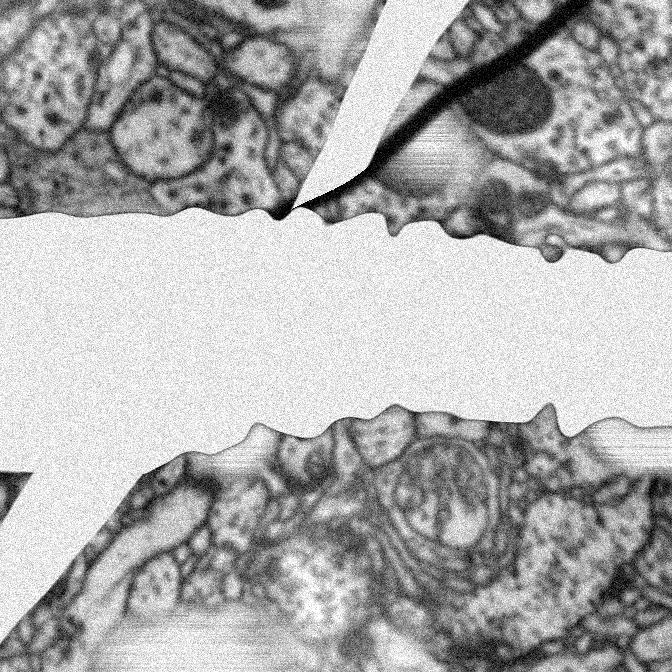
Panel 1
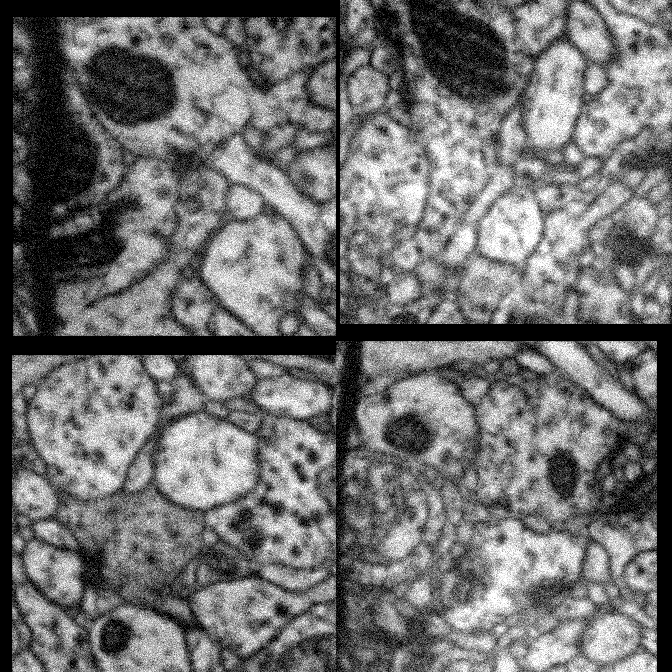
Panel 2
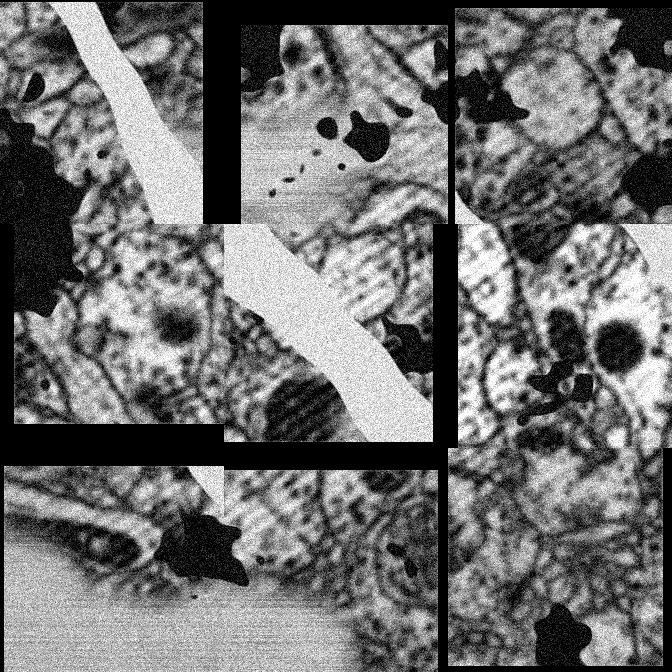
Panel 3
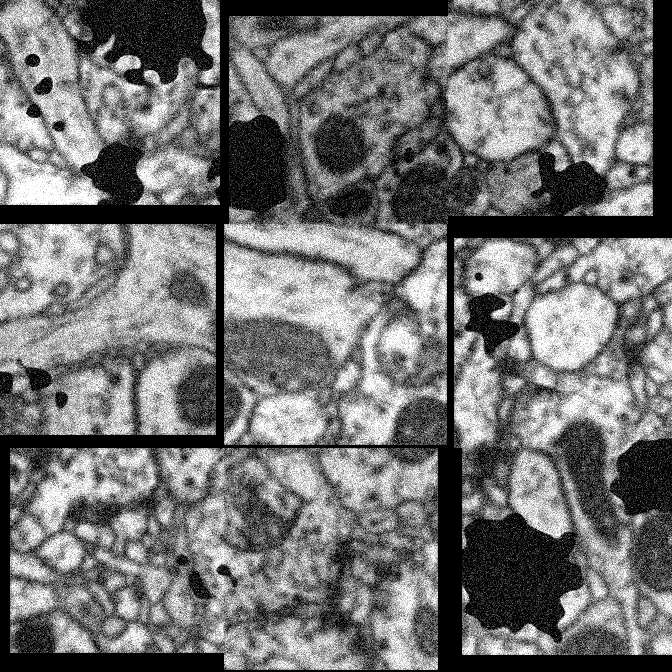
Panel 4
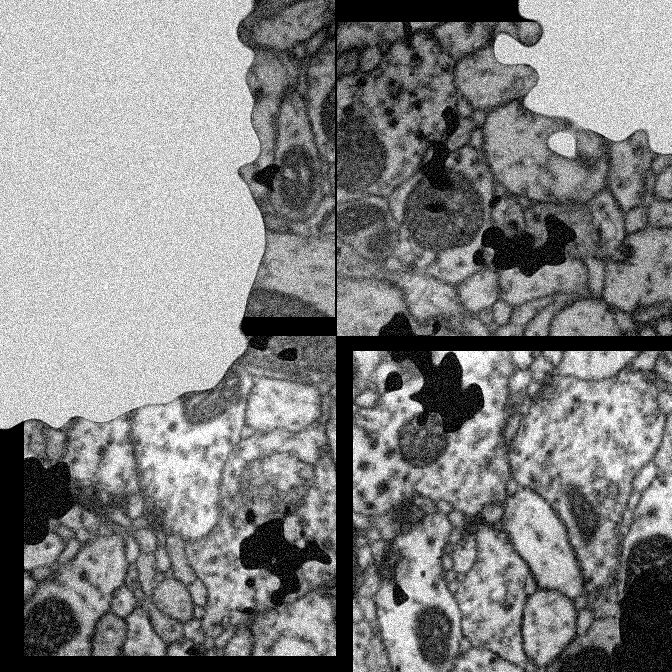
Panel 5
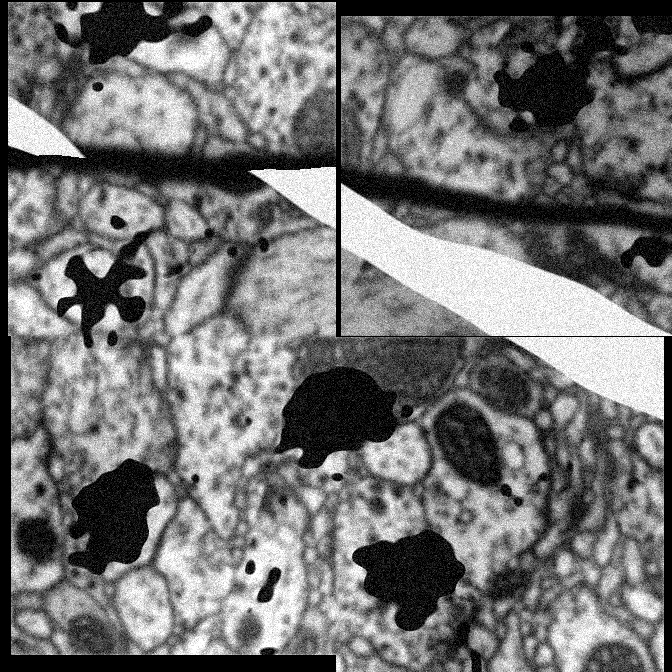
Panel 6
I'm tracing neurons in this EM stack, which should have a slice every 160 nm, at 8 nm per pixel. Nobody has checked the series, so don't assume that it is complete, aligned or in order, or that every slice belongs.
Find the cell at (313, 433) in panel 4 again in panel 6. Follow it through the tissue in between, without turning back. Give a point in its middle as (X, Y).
(403, 455)

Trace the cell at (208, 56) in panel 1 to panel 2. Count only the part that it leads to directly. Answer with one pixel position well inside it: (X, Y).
(222, 375)

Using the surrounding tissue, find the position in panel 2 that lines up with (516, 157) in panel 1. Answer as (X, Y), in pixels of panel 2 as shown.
(147, 147)

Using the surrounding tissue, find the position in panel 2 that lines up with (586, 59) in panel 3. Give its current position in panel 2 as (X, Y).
(152, 420)

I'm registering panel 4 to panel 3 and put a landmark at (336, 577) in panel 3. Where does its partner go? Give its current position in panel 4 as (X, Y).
(186, 500)

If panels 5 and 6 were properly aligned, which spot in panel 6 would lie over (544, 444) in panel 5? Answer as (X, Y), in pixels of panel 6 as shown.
(152, 408)

